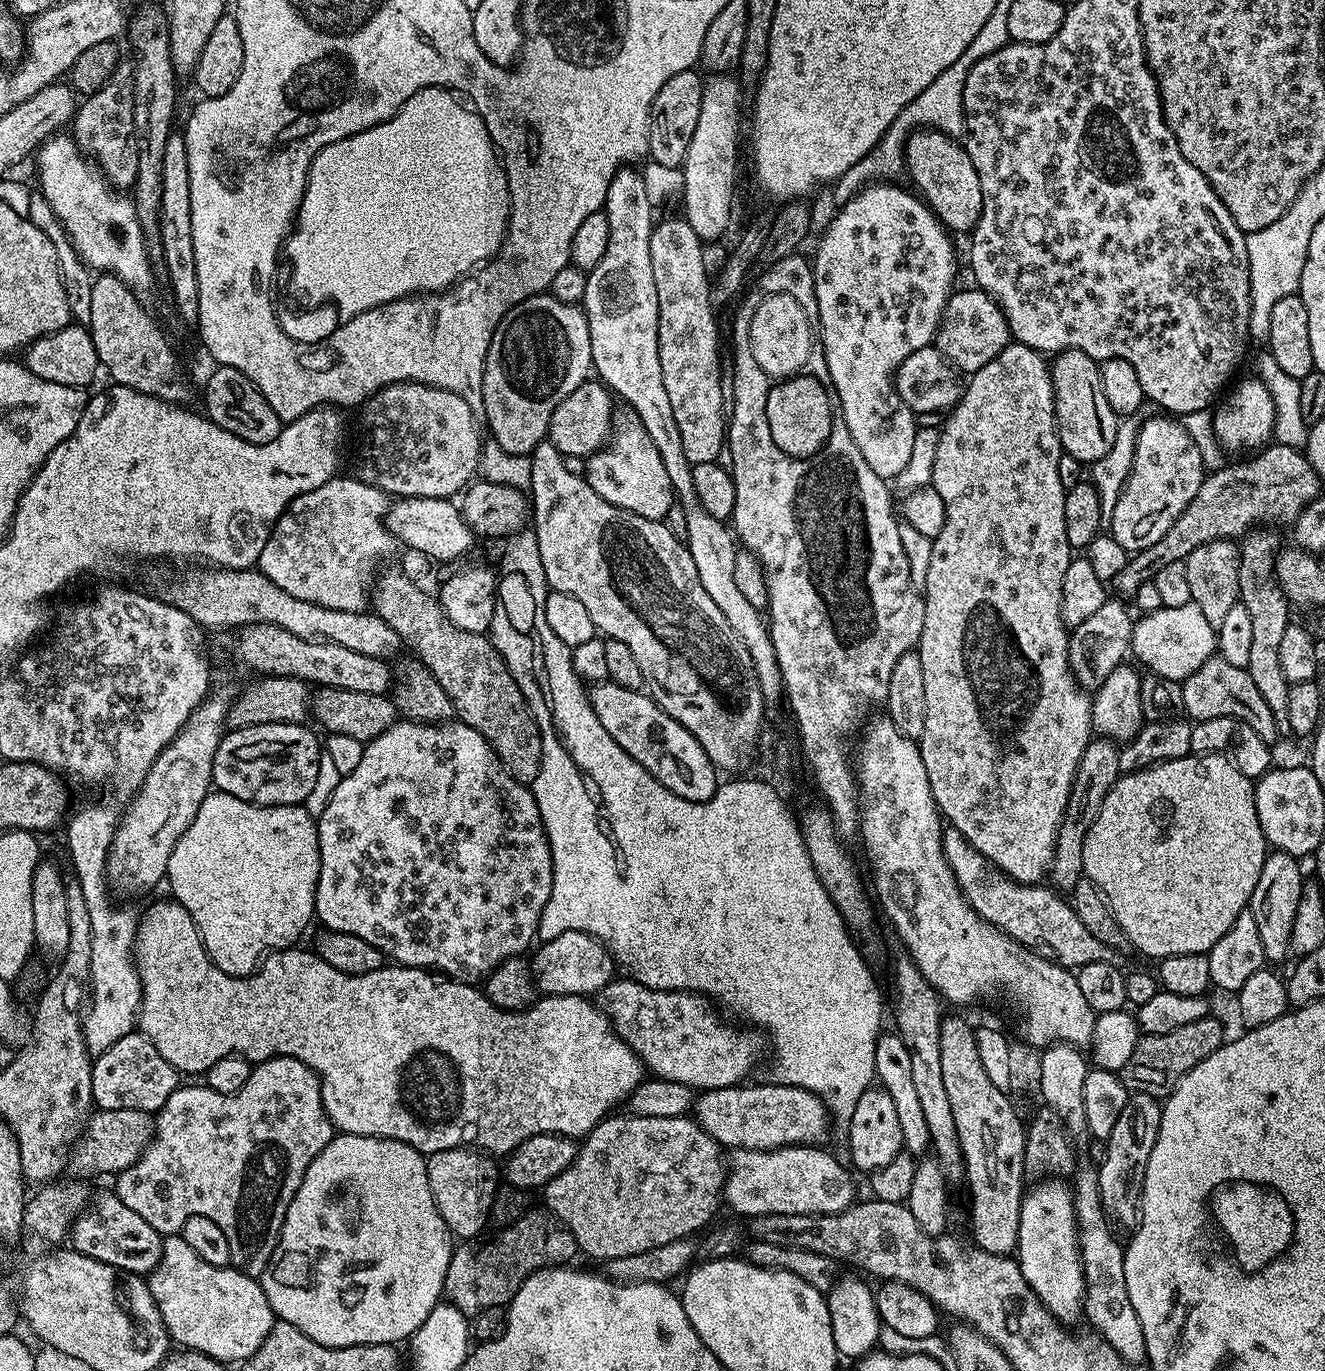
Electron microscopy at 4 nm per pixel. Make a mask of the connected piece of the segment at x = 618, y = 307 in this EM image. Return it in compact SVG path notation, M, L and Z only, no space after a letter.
M632 166L618 169L614 178L610 178L610 190L606 190L606 202L602 210L606 214L606 222L610 222L610 240L606 242L606 254L602 254L602 262L598 262L598 266L594 266L588 273L586 294L582 301L584 317L590 330L595 375L609 392L624 399L623 403L639 418L657 447L666 474L669 475L673 495L684 509L688 529L685 544L694 559L694 566L697 566L699 581L718 610L725 615L730 628L746 646L765 705L781 703L784 683L767 621L763 613L746 600L734 581L738 553L735 535L725 521L710 515L698 498L694 487L693 465L682 450L681 434L674 419L670 398L667 397L661 359L658 358L658 294L650 259L654 207L646 195L642 171Z

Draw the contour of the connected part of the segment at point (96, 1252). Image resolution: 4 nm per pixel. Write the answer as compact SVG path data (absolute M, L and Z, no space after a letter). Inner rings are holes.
M115 1194L100 1196L91 1201L84 1215L74 1221L70 1229L71 1247L75 1251L86 1254L103 1264L120 1268L124 1272L134 1272L144 1278L160 1265L164 1242L160 1233L146 1222L146 1218L134 1214L126 1202L122 1202Z

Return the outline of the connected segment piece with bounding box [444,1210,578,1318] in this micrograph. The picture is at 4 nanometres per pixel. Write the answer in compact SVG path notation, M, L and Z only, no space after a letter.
M529 1210L508 1228L499 1229L492 1235L496 1236L490 1237L488 1241L473 1238L457 1243L446 1270L444 1296L447 1303L462 1310L462 1314L469 1318L479 1315L484 1308L503 1305L506 1297L513 1296L530 1271L530 1265L520 1260L516 1264L516 1272L504 1272L499 1260L516 1260L519 1256L529 1256L532 1259L531 1267L539 1270L545 1266L567 1265L578 1256L574 1234L570 1234L570 1230L566 1230L555 1216L544 1210Z

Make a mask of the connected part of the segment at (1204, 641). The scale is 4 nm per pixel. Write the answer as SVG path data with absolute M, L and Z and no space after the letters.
M1194 602L1162 607L1141 615L1133 623L1130 650L1153 675L1182 682L1215 655L1216 631Z

